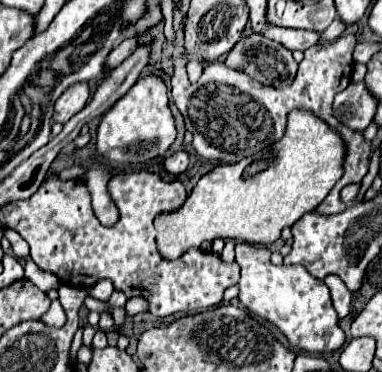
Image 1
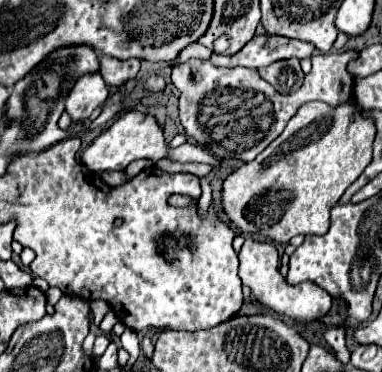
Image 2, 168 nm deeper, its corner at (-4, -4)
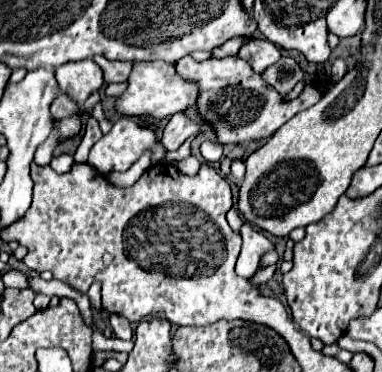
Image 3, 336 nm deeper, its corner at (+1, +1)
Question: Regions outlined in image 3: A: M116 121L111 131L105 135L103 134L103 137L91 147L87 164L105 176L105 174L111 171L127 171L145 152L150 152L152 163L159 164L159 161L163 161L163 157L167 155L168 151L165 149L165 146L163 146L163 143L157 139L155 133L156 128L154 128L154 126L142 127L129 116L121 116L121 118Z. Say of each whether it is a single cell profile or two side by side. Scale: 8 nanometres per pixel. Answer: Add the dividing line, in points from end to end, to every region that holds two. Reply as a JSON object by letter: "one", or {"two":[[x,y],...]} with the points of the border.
{"A":"one"}

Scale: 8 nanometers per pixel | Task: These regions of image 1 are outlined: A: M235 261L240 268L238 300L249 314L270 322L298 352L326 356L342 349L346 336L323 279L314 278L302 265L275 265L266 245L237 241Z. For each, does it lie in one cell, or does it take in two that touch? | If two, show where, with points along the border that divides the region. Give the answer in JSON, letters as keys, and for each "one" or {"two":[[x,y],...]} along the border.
{"A":"one"}

